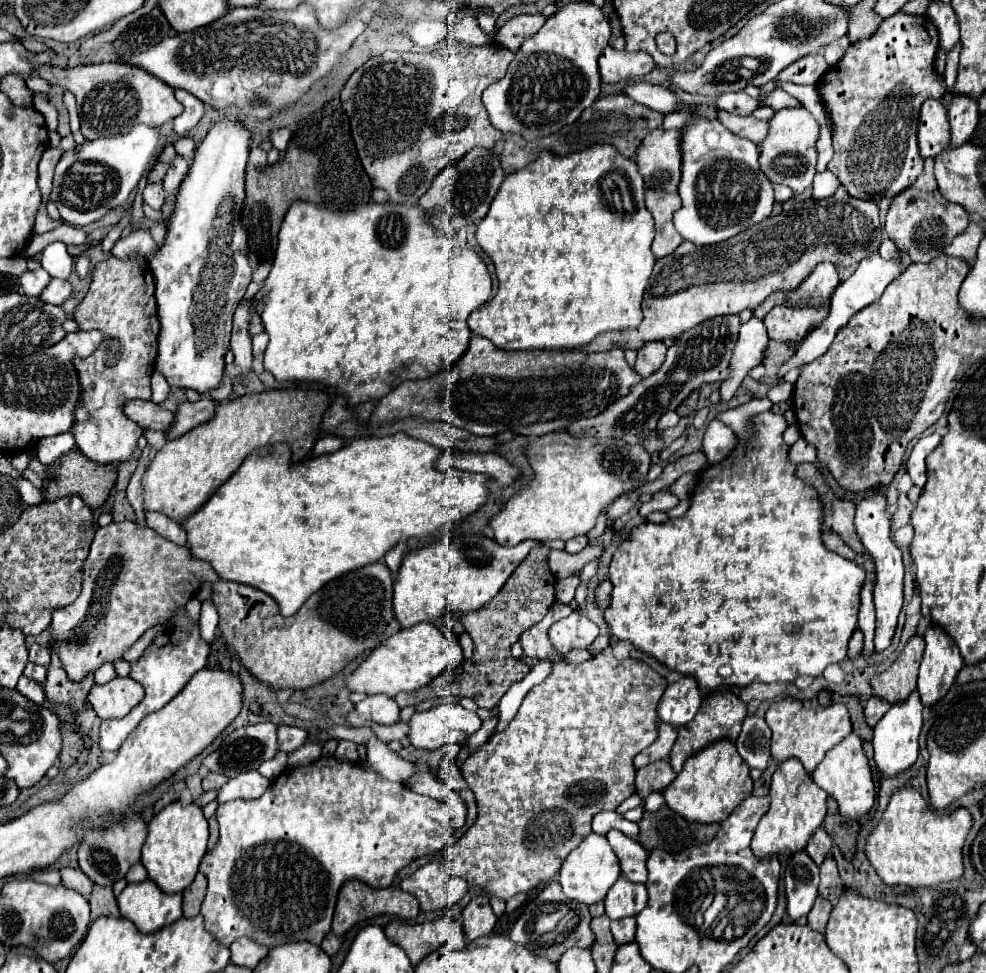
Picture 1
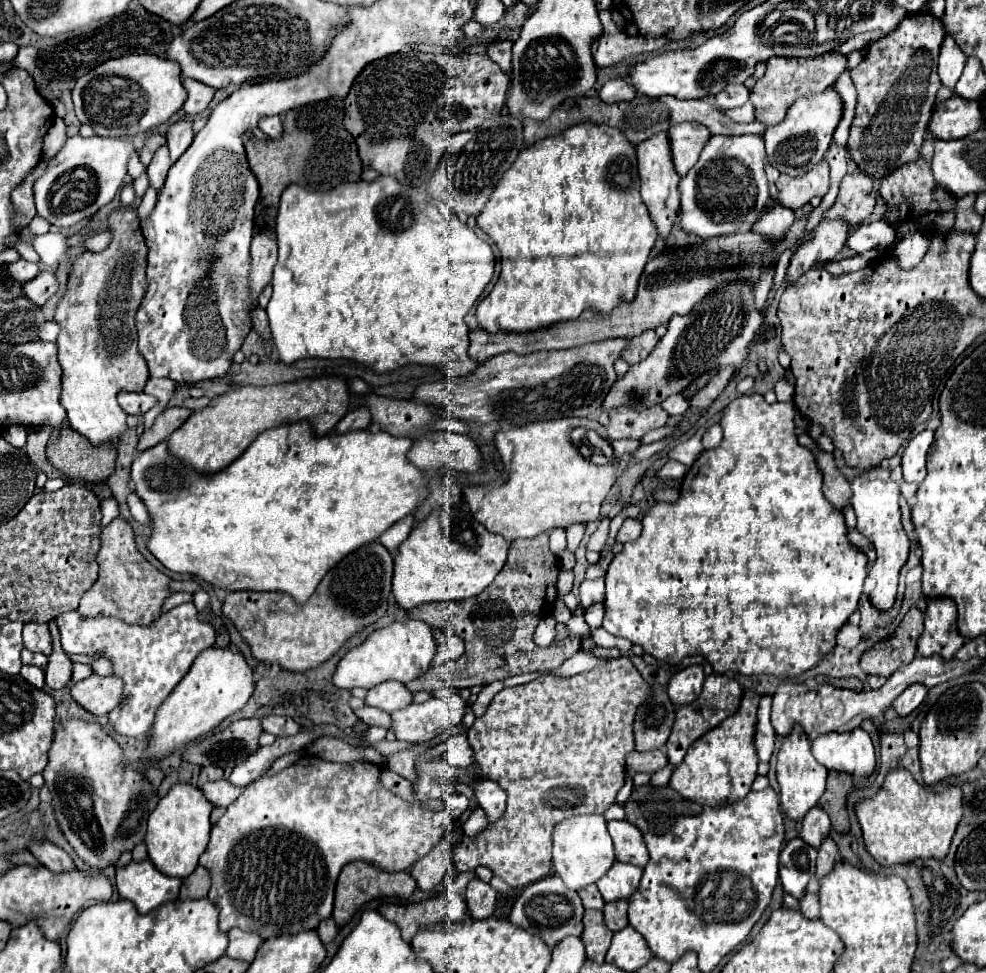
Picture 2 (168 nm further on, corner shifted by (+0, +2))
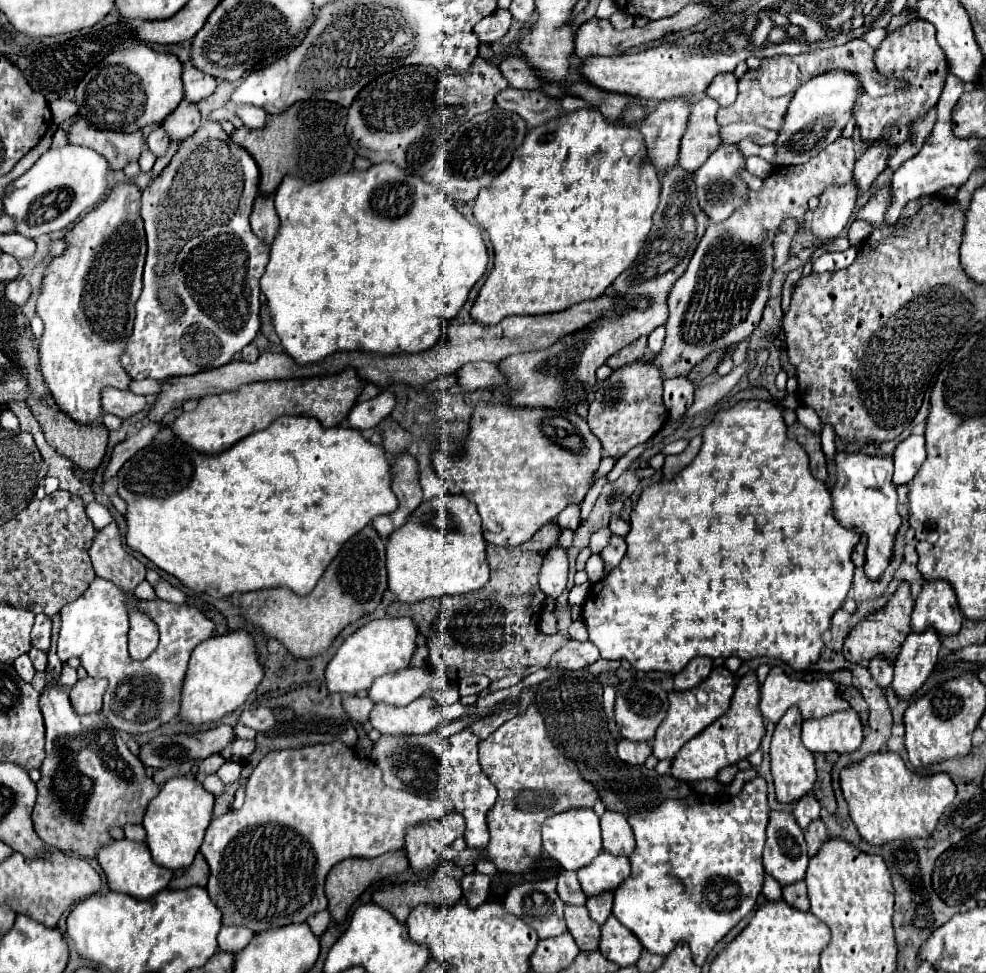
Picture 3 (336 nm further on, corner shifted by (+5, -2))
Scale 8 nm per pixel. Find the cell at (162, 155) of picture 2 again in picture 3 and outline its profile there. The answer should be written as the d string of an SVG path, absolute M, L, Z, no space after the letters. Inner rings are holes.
M158 125L158 127L148 135L148 147L152 149L152 153L154 153L156 157L160 157L162 153L166 153L168 143L170 143L170 139L168 139L168 133L164 131L162 125Z

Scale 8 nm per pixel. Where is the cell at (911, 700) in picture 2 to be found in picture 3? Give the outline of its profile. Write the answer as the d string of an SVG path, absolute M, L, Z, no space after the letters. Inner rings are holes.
M932 627L922 633L908 633L894 663L892 689L896 695L910 699L922 687L938 663L940 647L940 637Z

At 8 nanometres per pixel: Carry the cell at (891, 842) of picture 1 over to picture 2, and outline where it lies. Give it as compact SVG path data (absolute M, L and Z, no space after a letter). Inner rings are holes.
M893 769L887 773L883 789L873 799L865 799L857 805L857 817L863 829L865 847L879 865L905 865L913 863L915 859L943 861L963 817L963 793L959 787L949 787L935 793L919 787L909 771Z

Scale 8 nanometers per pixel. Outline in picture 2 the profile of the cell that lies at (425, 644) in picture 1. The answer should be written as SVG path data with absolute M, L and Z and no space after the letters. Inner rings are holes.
M419 619L409 621L395 621L383 629L373 631L365 643L351 649L337 665L337 671L333 675L333 683L339 689L371 689L385 681L399 681L409 683L411 679L417 679L419 675L427 673L431 669L431 663L437 653L437 643L433 637L433 629Z

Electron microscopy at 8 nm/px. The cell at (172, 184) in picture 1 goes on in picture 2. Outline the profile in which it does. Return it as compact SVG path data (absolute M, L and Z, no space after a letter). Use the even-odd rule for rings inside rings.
M181 119L175 125L169 127L167 131L167 145L169 145L169 155L171 155L171 163L175 163L191 145L193 141L193 131L191 131L191 121L189 119Z

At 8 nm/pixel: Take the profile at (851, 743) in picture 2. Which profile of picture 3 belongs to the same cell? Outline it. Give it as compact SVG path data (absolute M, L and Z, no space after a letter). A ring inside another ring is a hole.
M854 709L834 711L822 719L804 719L802 743L812 751L846 753L862 743L862 723Z

